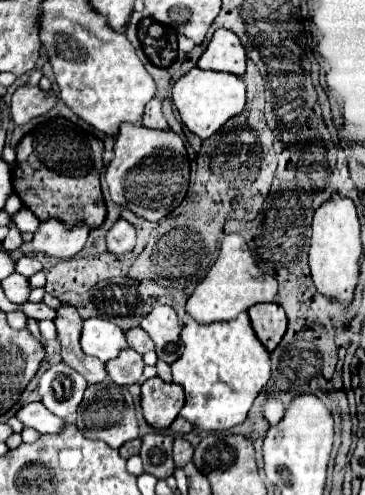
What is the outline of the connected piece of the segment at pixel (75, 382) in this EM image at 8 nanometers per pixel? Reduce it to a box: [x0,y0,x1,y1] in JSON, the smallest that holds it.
[39,362,87,422]

